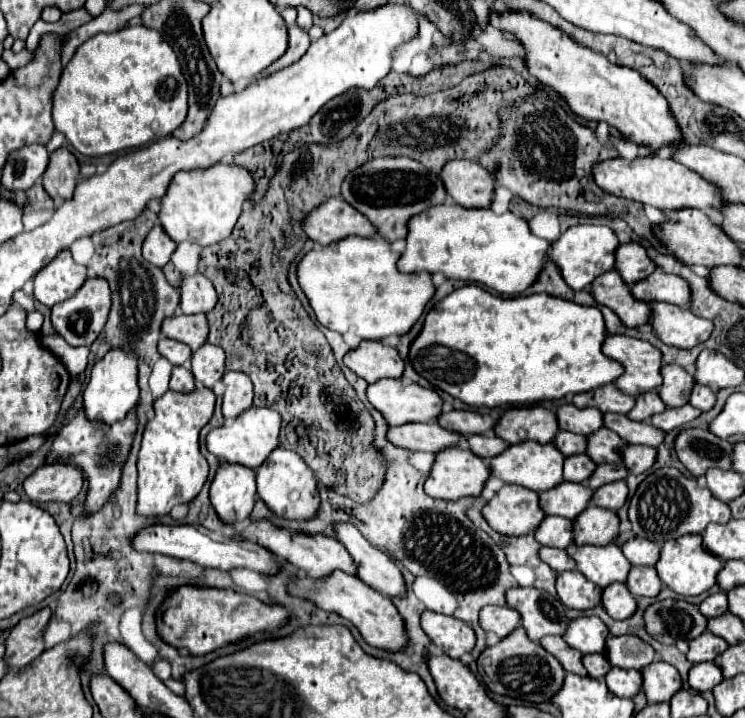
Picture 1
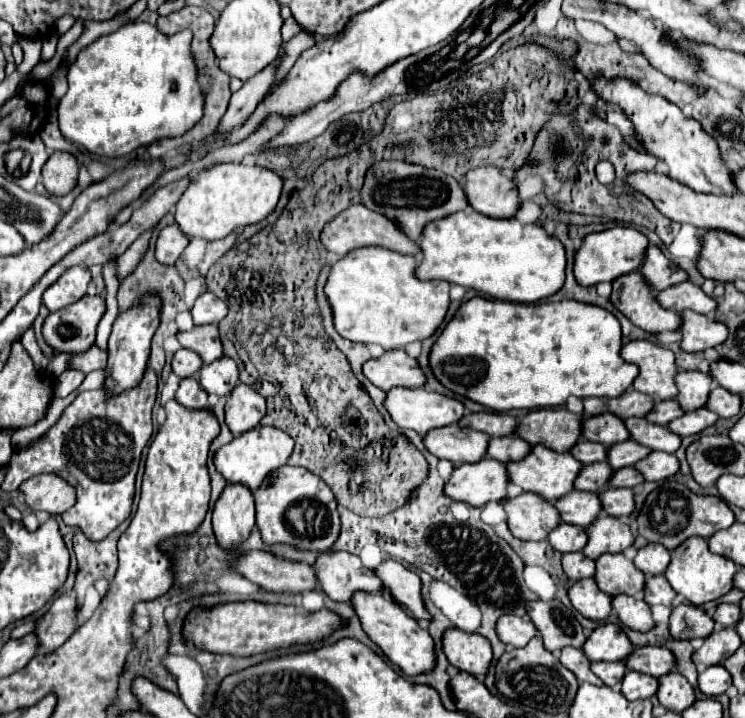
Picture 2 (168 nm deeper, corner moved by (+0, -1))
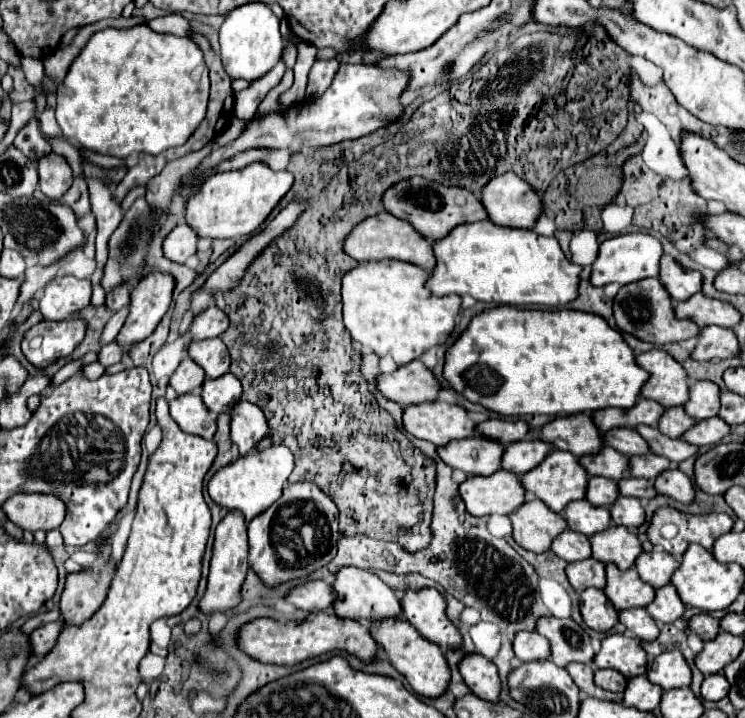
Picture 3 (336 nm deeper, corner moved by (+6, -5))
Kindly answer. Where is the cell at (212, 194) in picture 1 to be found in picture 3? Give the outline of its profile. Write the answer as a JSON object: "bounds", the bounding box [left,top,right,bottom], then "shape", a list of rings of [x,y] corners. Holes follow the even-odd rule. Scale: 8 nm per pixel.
{"bounds":[185,163,293,239],"shape":[[[251,163],[245,169],[215,173],[207,177],[203,189],[189,197],[185,221],[199,237],[209,239],[227,239],[251,235],[261,227],[261,223],[269,217],[279,199],[291,189],[293,175],[287,171],[271,171],[263,163]]]}

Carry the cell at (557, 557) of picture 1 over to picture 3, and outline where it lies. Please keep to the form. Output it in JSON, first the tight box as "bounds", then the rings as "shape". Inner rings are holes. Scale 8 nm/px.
{"bounds":[567,559,605,593],"shape":[[[583,559],[583,561],[573,561],[567,565],[567,579],[571,587],[581,593],[587,587],[605,587],[605,565],[599,563],[597,559]]]}

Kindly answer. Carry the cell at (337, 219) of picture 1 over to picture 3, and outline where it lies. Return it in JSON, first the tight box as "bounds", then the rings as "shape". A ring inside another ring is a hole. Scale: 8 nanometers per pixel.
{"bounds":[345,213,435,271],"shape":[[[379,213],[373,217],[363,219],[363,223],[357,223],[351,233],[347,235],[345,243],[345,253],[349,257],[353,257],[355,261],[379,261],[379,259],[399,259],[399,261],[407,261],[413,265],[419,265],[427,271],[431,271],[435,267],[435,257],[431,251],[431,241],[423,239],[407,221],[401,221],[389,213]]]}

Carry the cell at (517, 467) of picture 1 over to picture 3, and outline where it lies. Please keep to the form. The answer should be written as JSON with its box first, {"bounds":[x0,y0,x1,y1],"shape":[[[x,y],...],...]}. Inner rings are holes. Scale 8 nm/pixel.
{"bounds":[521,449,587,513],"shape":[[[551,449],[547,453],[547,459],[543,459],[543,463],[539,463],[539,467],[535,467],[533,471],[527,471],[525,475],[521,475],[521,483],[523,483],[523,489],[527,493],[537,495],[537,499],[541,499],[551,511],[561,513],[569,501],[585,497],[587,471],[583,471],[583,467],[579,465],[575,455],[571,455],[567,451]]]}

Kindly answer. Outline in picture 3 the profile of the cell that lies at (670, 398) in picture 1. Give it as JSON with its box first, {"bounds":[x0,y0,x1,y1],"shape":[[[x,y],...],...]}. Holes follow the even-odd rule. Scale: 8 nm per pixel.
{"bounds":[683,381,719,419],"shape":[[[697,381],[689,387],[689,401],[683,405],[693,419],[707,419],[719,411],[719,387],[711,381]]]}

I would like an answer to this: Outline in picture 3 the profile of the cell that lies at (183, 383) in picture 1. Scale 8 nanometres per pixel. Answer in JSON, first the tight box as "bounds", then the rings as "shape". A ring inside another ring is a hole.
{"bounds":[169,393,217,439],"shape":[[[199,393],[179,395],[169,403],[169,413],[185,433],[213,439],[213,433],[217,429],[215,417],[209,415]]]}

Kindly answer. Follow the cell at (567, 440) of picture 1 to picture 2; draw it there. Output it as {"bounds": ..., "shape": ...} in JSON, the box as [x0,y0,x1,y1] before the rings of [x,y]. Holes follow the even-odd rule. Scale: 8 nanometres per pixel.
{"bounds":[571,439,607,465],"shape":[[[581,439],[573,449],[571,455],[575,459],[579,459],[583,465],[591,465],[591,463],[599,463],[599,461],[607,461],[607,447],[601,443],[591,443]]]}

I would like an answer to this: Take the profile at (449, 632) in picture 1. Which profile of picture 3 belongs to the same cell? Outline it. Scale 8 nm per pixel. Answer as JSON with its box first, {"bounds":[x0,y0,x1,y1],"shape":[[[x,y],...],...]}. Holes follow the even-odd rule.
{"bounds":[459,653,501,701],"shape":[[[467,653],[459,661],[459,673],[467,687],[481,699],[497,701],[501,691],[501,681],[497,675],[497,667],[493,661],[479,653]]]}

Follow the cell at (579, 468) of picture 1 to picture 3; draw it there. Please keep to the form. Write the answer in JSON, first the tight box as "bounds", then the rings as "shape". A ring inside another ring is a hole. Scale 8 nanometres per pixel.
{"bounds":[585,477,619,507],"shape":[[[589,477],[587,483],[587,495],[585,499],[593,505],[601,505],[601,507],[611,507],[613,501],[617,499],[619,489],[617,483],[613,479],[607,477]]]}

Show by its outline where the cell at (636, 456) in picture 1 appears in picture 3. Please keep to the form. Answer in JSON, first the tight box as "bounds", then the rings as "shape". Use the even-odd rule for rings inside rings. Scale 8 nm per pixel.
{"bounds":[653,469,693,503],"shape":[[[679,469],[663,471],[663,475],[659,475],[659,479],[653,479],[653,485],[655,485],[657,493],[669,495],[669,497],[673,497],[677,501],[683,501],[683,503],[693,501],[693,483]]]}

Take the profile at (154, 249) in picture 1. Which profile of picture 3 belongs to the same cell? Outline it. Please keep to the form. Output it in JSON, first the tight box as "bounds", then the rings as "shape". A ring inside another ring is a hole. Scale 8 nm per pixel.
{"bounds":[163,223,197,263],"shape":[[[179,223],[163,241],[163,255],[171,259],[173,263],[185,263],[191,255],[195,255],[195,245],[197,245],[197,235],[195,231]]]}

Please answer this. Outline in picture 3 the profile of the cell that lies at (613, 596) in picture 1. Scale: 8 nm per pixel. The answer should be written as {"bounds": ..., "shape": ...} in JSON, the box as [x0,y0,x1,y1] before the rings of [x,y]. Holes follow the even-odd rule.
{"bounds":[619,607,659,641],"shape":[[[633,607],[633,609],[619,611],[619,621],[641,641],[653,641],[659,635],[659,627],[649,617],[645,607]]]}

